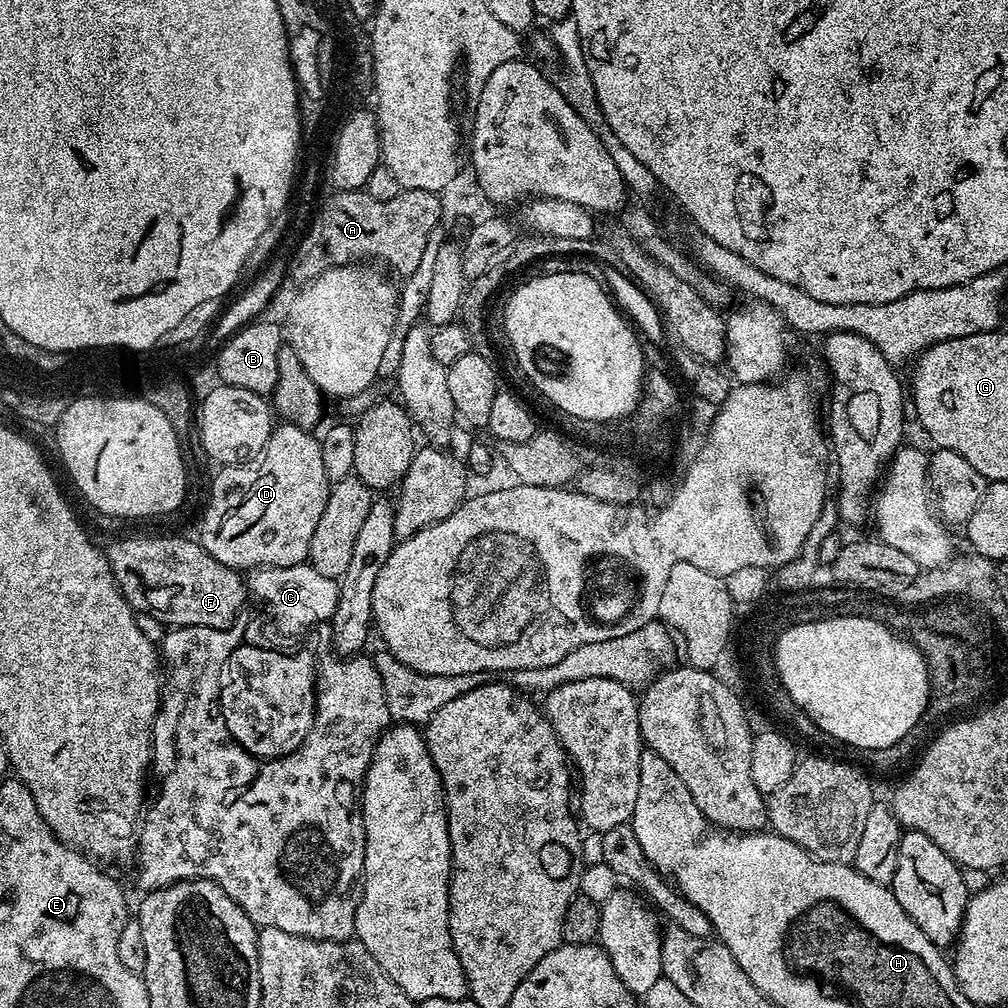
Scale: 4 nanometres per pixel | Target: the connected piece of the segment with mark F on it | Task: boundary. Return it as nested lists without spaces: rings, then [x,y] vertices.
[[[132,536],[129,540],[116,540],[106,548],[108,565],[133,612],[152,614],[165,626],[228,629],[239,619],[238,614],[248,599],[245,579],[235,569],[226,567],[205,552],[203,544],[192,540],[184,536]]]

